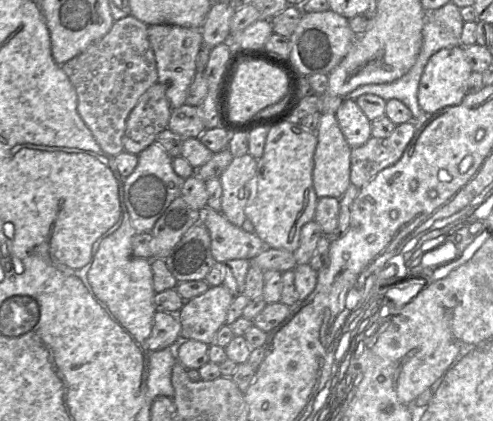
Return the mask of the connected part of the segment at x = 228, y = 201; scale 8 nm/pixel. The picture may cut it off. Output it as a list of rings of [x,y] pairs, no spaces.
[[[248,153],[234,157],[219,176],[222,188],[220,213],[238,227],[246,220],[244,187],[256,176],[257,160]]]

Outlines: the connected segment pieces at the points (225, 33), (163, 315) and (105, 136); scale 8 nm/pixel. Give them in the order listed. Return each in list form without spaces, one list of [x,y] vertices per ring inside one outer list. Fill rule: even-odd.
[[[219,1],[211,6],[201,28],[203,45],[214,48],[230,41],[230,25],[234,12],[232,3]]]
[[[156,311],[147,346],[150,351],[175,348],[181,340],[180,333],[181,325],[176,314]]]
[[[132,15],[116,20],[110,31],[98,42],[89,46],[83,53],[70,59],[62,70],[75,87],[78,97],[78,113],[91,130],[101,149],[116,156],[124,151],[123,136],[126,121],[140,97],[157,83],[157,68],[153,50],[148,39],[148,25]]]

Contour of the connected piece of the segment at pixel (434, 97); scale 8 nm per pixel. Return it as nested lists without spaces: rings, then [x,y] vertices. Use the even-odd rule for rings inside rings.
[[[464,46],[446,47],[432,55],[425,66],[418,88],[418,102],[424,116],[459,104],[469,92],[468,82],[471,73]]]

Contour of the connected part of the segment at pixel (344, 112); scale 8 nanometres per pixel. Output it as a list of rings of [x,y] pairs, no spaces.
[[[345,98],[338,102],[336,118],[351,148],[362,146],[372,137],[372,122],[358,106],[355,99]]]

